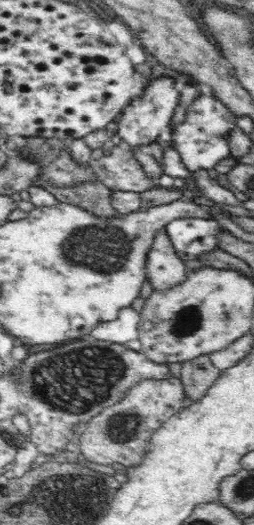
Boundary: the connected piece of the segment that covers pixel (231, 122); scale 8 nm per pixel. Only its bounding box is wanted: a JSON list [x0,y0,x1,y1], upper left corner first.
[169,94,237,174]

